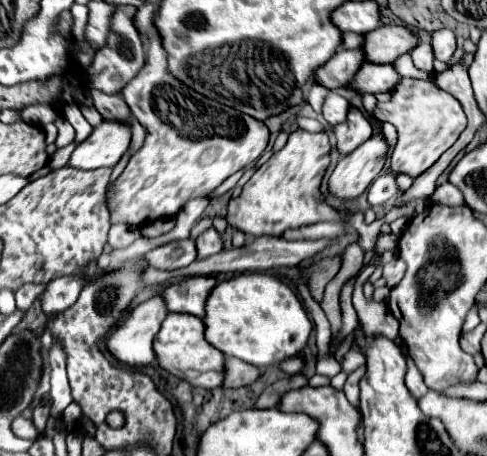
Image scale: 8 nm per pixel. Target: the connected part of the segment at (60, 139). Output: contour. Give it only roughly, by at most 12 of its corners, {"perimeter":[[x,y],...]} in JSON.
{"perimeter":[[57,118],[55,126],[59,136],[57,148],[67,146],[75,140],[75,130],[65,118]]}

